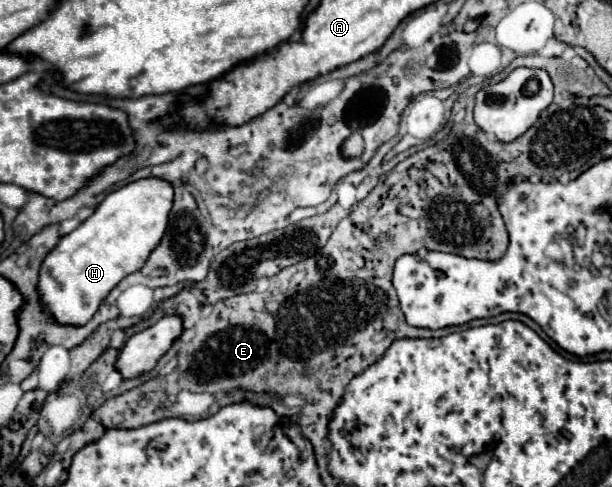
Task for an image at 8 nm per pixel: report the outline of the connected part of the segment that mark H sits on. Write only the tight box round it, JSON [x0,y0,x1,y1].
[40,179,174,325]

